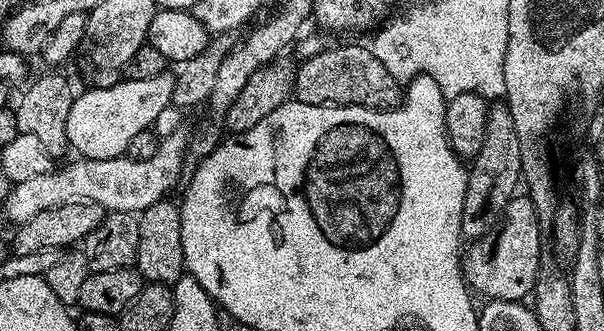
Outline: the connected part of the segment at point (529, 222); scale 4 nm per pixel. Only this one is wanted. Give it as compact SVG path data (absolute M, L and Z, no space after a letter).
M524 194L513 196L495 229L475 241L469 247L472 248L469 252L467 249L463 253L464 283L477 297L480 295L488 300L527 301L535 293L536 277L542 271L540 231L542 225L532 201Z

